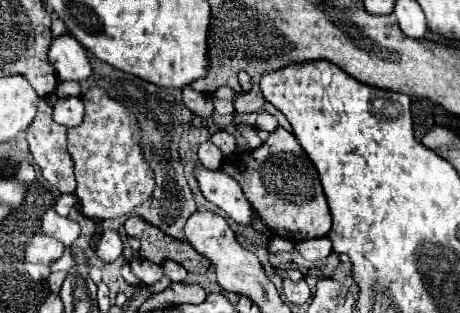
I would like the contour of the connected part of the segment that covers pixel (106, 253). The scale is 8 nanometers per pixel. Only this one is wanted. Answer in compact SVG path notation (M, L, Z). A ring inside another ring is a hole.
M106 230L96 246L96 256L102 262L114 262L122 254L122 240L116 230Z

